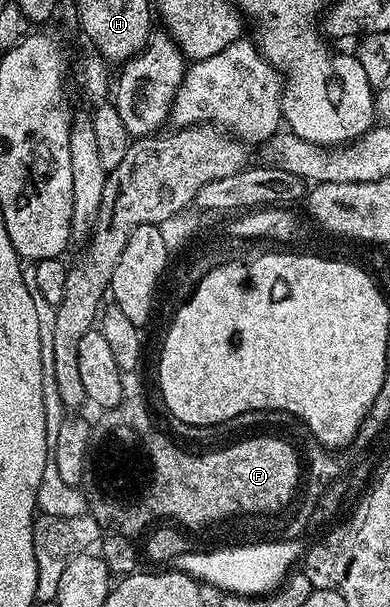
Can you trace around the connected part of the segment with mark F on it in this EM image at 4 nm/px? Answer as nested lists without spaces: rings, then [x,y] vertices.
[[[121,401],[124,409],[107,410],[112,415],[112,421],[124,421],[124,425],[128,425],[128,429],[132,429],[132,433],[140,433],[140,441],[144,441],[144,449],[148,449],[148,453],[152,453],[152,461],[156,461],[156,481],[152,481],[152,493],[148,493],[148,513],[163,513],[169,522],[175,523],[180,527],[189,525],[192,529],[204,529],[207,525],[216,525],[219,521],[228,521],[231,517],[256,517],[259,513],[280,513],[292,501],[292,496],[296,493],[296,488],[302,485],[302,457],[296,454],[296,449],[288,441],[283,441],[280,437],[248,437],[245,441],[241,439],[233,440],[228,443],[225,449],[216,449],[213,453],[187,453],[180,445],[175,445],[170,438],[167,437],[165,430],[157,425],[152,429],[153,425],[148,425],[149,417],[153,416],[153,410],[150,408],[149,402],[143,405],[126,405]]]

